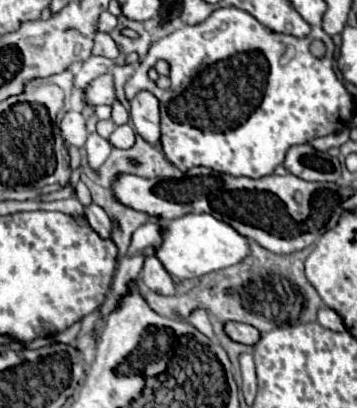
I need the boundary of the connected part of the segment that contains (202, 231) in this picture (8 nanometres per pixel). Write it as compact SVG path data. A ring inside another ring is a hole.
M186 214L164 226L164 242L156 256L164 268L178 278L200 278L212 270L222 270L240 264L250 254L250 238L236 232L230 224L212 214Z

